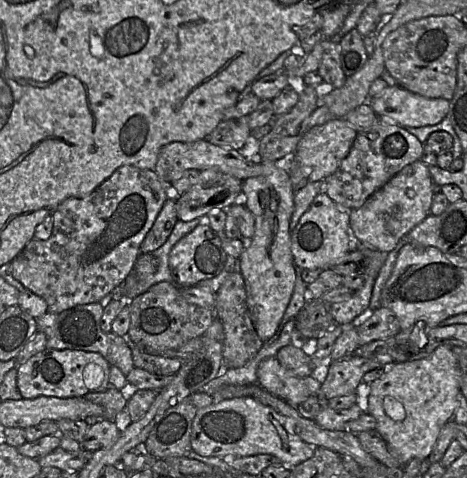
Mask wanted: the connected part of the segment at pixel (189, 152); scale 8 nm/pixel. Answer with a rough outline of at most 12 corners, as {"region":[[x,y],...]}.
{"region":[[206,139],[171,142],[154,170],[171,183],[186,170],[217,168],[242,181],[261,163]]}

